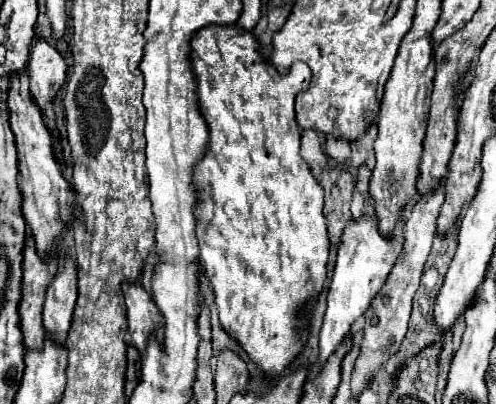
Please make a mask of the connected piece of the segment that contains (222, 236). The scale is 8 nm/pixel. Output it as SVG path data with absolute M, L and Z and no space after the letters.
M236 24L206 26L204 30L198 30L192 36L190 46L192 46L192 56L190 56L192 72L194 72L196 82L198 82L196 96L198 96L200 112L206 118L206 126L208 126L208 134L210 134L208 148L206 148L204 156L196 162L194 172L192 172L192 186L194 186L196 198L198 198L194 214L196 214L196 236L198 236L198 244L200 244L200 262L202 262L202 266L210 278L212 288L214 288L222 328L242 344L242 348L250 354L250 358L270 378L270 376L280 374L294 360L294 356L302 350L302 344L306 342L306 332L304 332L302 324L298 322L298 310L310 296L320 292L326 284L326 262L328 262L328 252L330 252L330 238L328 238L326 218L322 214L324 188L316 182L312 170L308 168L308 164L300 156L300 128L296 126L296 116L294 116L296 114L294 112L294 98L298 92L302 92L310 86L312 72L306 64L296 61L291 67L290 74L280 76L274 70L274 66L266 60L266 56L262 54L258 38L248 30L240 30L240 26L236 26Z

